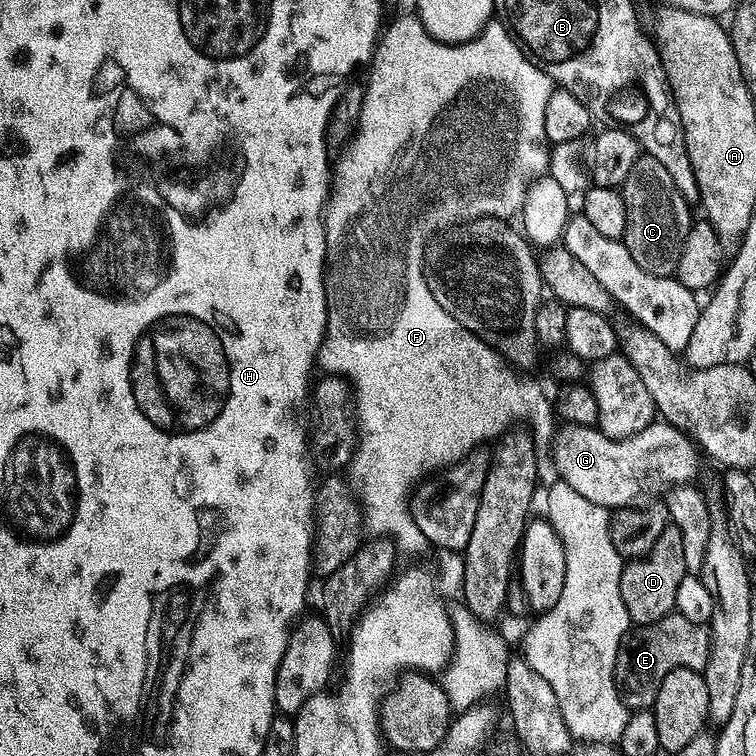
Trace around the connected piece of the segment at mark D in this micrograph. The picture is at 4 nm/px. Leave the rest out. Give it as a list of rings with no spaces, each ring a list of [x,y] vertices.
[[[669,523],[668,527],[658,534],[658,542],[650,546],[644,556],[629,559],[622,570],[620,589],[622,602],[626,602],[628,619],[633,625],[653,624],[666,618],[675,609],[678,598],[678,585],[684,576],[689,575],[682,551],[682,530]]]

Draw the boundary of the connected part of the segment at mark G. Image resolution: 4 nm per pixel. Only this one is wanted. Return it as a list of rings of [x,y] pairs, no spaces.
[[[653,422],[646,426],[646,430],[625,440],[606,438],[606,434],[602,434],[599,427],[587,424],[565,423],[562,428],[561,432],[559,429],[555,433],[554,439],[551,441],[551,443],[553,442],[552,464],[556,467],[557,474],[560,475],[557,477],[563,483],[574,486],[574,490],[578,490],[578,494],[582,494],[582,498],[590,498],[590,502],[603,508],[615,510],[639,501],[641,499],[639,496],[647,490],[648,484],[664,490],[669,486],[686,484],[697,479],[696,470],[700,466],[701,458],[697,445],[670,423]]]

